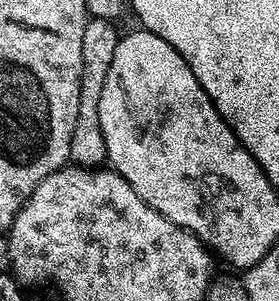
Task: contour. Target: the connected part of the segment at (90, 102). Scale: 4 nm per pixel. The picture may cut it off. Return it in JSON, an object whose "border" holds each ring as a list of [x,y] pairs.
{"border":[[[94,17],[86,23],[86,31],[82,31],[82,79],[78,95],[78,119],[74,122],[74,135],[70,139],[70,158],[85,169],[103,166],[106,161],[106,139],[102,139],[102,127],[98,123],[98,99],[102,96],[102,87],[110,72],[114,47],[118,47],[122,36],[121,30],[116,28],[113,22]]]}

